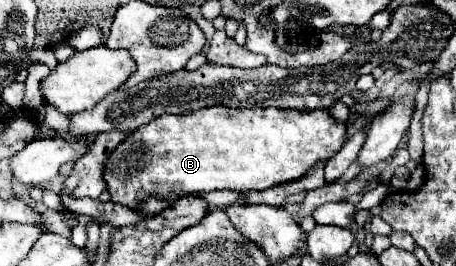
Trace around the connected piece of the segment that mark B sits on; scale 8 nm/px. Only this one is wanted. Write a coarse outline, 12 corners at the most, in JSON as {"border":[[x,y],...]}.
{"border":[[205,107],[107,159],[111,201],[265,191],[345,145],[329,109]]}

